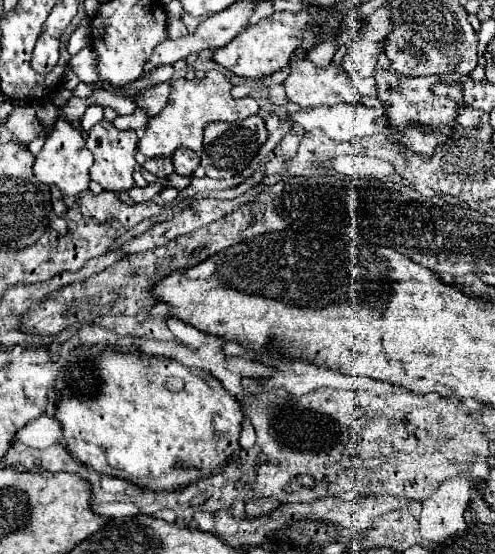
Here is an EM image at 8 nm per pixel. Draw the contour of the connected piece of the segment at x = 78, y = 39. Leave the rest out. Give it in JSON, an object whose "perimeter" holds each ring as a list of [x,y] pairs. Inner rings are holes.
{"perimeter":[[[71,35],[71,39],[69,39],[69,53],[71,55],[75,55],[77,51],[81,51],[83,47],[87,47],[91,43],[91,35]]]}

